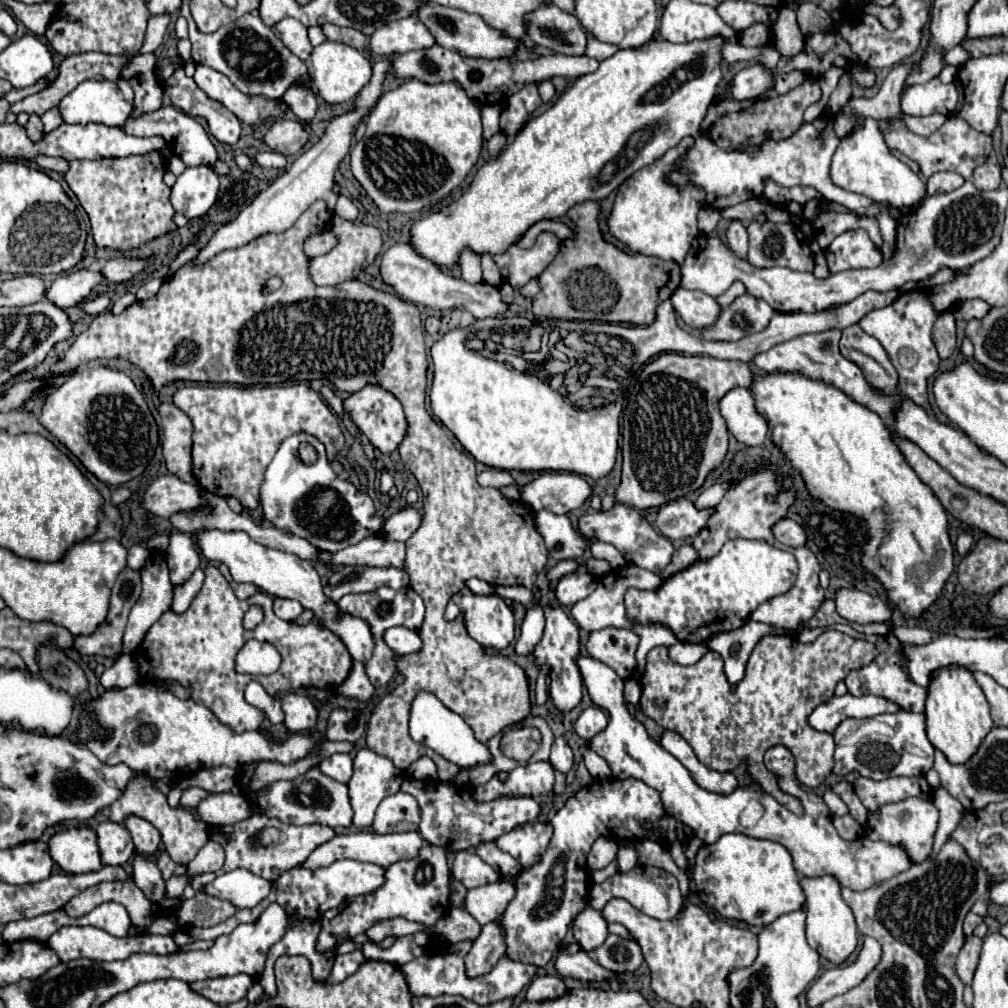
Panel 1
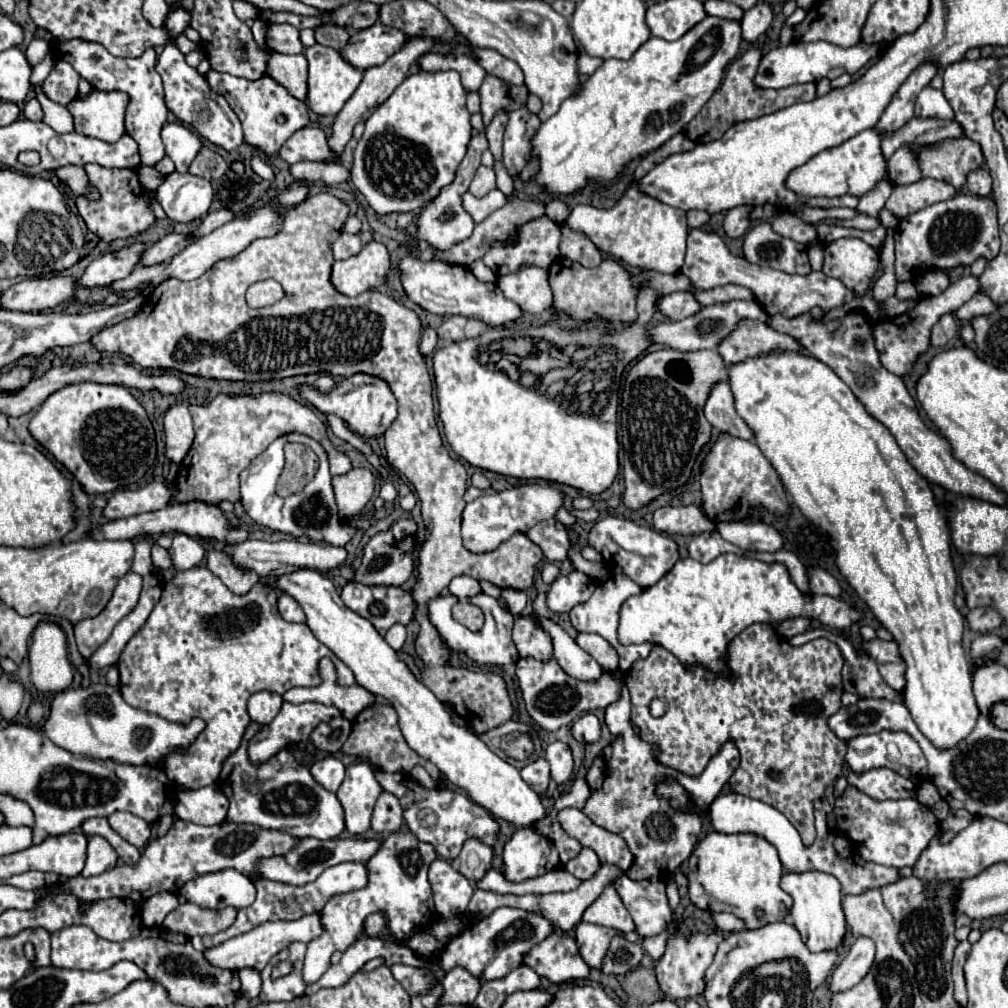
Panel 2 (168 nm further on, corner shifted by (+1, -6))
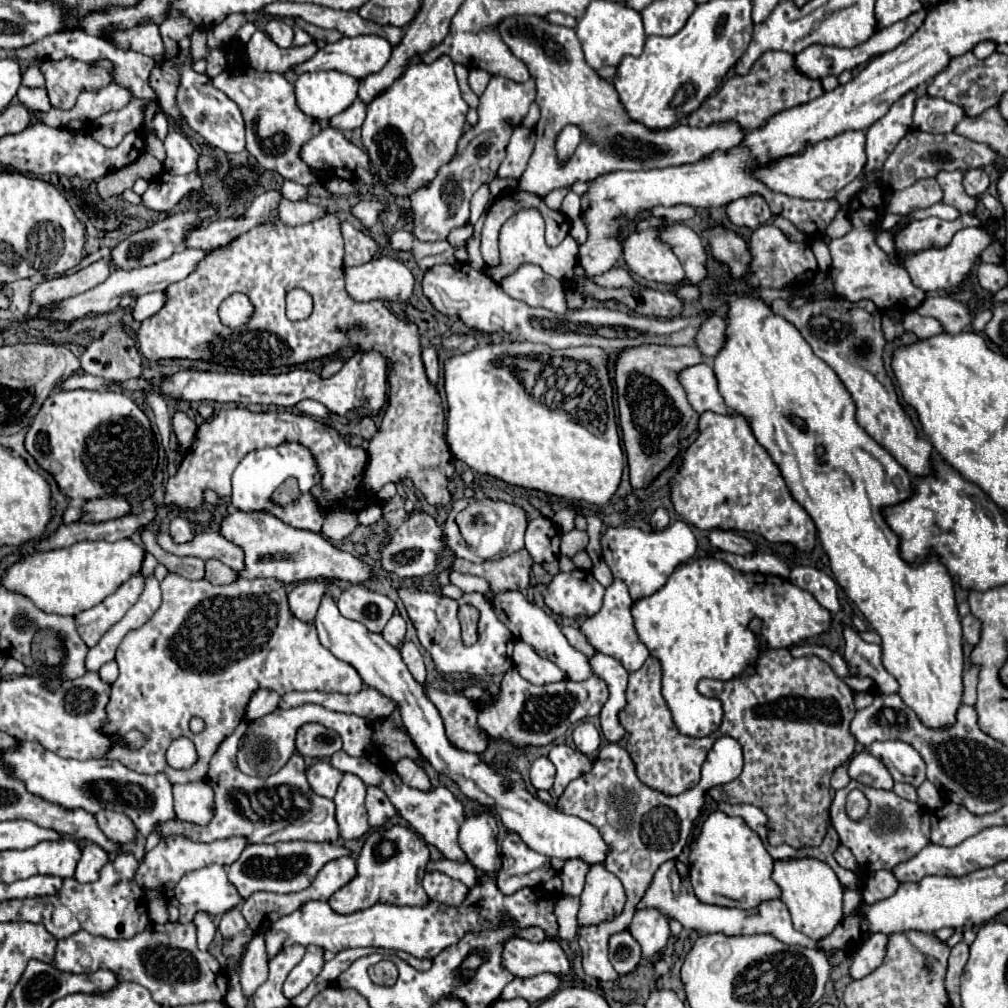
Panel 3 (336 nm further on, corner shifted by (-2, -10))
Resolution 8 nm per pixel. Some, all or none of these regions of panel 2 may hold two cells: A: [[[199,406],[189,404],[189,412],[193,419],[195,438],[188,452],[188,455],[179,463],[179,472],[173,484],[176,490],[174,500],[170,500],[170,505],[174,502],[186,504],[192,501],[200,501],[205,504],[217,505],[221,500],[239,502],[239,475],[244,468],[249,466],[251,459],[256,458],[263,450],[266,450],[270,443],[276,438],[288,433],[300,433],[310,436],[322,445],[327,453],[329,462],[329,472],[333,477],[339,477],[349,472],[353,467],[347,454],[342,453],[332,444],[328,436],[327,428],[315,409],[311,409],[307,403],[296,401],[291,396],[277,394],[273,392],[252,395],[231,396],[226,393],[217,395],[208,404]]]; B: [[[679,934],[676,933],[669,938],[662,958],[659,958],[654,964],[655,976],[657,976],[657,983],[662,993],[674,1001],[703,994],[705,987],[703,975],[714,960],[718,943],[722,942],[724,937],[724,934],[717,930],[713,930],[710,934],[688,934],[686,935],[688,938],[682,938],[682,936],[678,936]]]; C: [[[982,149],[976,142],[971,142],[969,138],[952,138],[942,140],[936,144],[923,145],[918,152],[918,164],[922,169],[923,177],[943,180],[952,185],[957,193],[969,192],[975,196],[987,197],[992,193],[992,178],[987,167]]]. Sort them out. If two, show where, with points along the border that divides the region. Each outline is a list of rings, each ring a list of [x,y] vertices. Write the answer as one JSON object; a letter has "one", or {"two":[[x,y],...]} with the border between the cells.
{"A":"one","B":"one","C":{"two":[[983,166],[977,167],[967,174],[964,185],[966,189]]}}

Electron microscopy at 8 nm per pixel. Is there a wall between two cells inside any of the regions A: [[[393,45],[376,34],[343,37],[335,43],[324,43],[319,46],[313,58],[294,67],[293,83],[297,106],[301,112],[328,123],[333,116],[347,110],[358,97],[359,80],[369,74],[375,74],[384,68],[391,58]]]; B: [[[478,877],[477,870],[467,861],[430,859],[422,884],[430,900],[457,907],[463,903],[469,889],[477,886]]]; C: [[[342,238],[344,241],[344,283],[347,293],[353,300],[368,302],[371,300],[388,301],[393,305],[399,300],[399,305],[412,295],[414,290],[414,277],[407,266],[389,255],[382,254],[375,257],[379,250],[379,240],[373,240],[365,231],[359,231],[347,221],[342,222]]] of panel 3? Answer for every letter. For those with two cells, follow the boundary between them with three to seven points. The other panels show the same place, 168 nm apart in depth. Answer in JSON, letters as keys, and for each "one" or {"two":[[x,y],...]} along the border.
{"A":{"two":[[295,76],[304,71],[336,69],[353,75],[358,80]]},"B":{"two":[[426,871],[438,869],[450,877],[462,881],[469,888]]},"C":{"two":[[374,257],[365,263],[344,267]]}}

